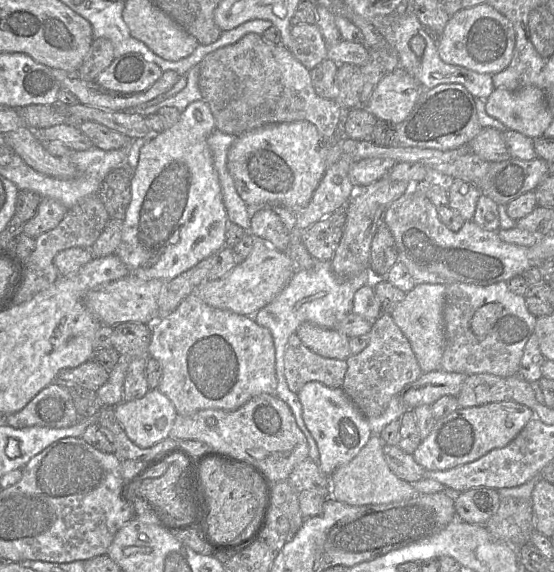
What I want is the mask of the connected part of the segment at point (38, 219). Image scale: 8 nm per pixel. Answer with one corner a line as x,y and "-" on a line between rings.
42,198
37,213
25,222
23,233
37,238
39,235
54,229
65,217
68,209
59,201

